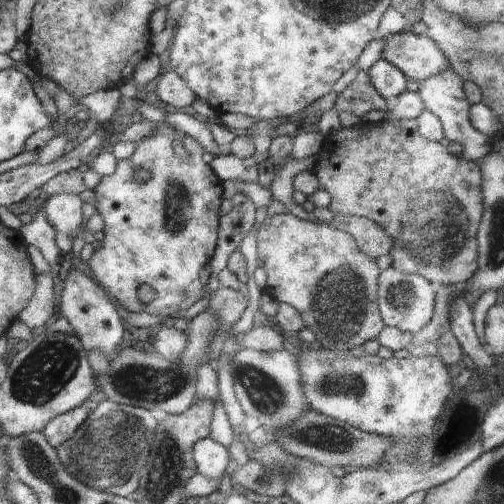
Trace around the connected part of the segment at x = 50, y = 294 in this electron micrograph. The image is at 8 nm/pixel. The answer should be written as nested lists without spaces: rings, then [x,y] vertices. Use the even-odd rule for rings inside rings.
[[[42,273],[37,277],[36,294],[26,307],[26,310],[20,314],[20,322],[28,326],[30,330],[36,330],[44,324],[50,322],[52,314],[56,312],[59,301],[56,299],[56,280],[54,274]]]

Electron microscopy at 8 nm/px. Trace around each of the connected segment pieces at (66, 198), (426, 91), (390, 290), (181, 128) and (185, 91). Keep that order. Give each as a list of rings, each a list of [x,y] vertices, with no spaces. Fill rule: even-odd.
[[[62,193],[49,197],[45,202],[46,212],[50,222],[56,226],[58,232],[62,232],[74,240],[77,236],[86,234],[86,243],[100,243],[101,236],[84,231],[86,217],[84,214],[86,202],[77,194]]]
[[[455,71],[444,72],[438,76],[430,76],[426,80],[422,80],[412,87],[415,93],[420,96],[420,102],[424,109],[431,110],[444,125],[444,136],[450,140],[452,144],[462,146],[461,156],[472,162],[478,161],[490,153],[492,138],[478,132],[469,119],[469,108],[471,104],[468,102],[463,90],[463,79],[460,78]]]
[[[394,266],[381,271],[379,278],[379,313],[382,314],[384,324],[411,333],[422,330],[434,312],[434,290],[430,282],[415,273],[400,272]]]
[[[168,112],[164,122],[177,128],[179,132],[184,132],[186,136],[193,136],[200,140],[208,148],[208,152],[212,152],[216,156],[222,152],[220,144],[214,140],[208,122],[202,122],[198,116],[192,116],[192,114],[186,114],[186,112]]]
[[[172,69],[165,71],[161,77],[157,94],[166,104],[176,106],[176,108],[188,108],[199,99],[184,78]]]

